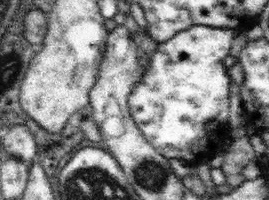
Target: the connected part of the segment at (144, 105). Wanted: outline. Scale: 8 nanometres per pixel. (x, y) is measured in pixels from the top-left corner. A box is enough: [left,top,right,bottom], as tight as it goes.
[128,26,236,166]

